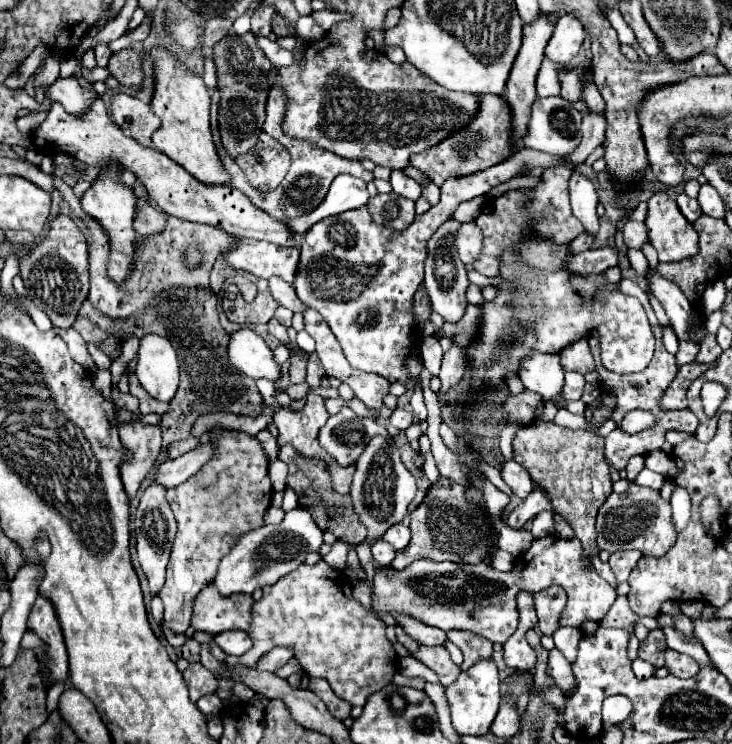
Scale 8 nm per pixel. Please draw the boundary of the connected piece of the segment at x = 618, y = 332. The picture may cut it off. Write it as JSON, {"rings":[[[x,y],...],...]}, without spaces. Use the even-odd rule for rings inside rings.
{"rings":[[[528,240],[522,244],[518,254],[512,254],[512,262],[508,262],[508,270],[504,266],[504,282],[498,286],[498,296],[494,302],[484,302],[482,312],[482,328],[476,344],[466,350],[468,358],[474,360],[474,386],[482,384],[500,384],[508,372],[518,372],[520,358],[528,352],[528,348],[538,348],[540,352],[560,352],[568,344],[576,342],[582,336],[592,332],[600,334],[602,344],[602,364],[618,374],[640,372],[648,366],[654,354],[654,334],[650,330],[646,312],[638,300],[632,296],[624,296],[618,292],[616,284],[604,284],[602,276],[576,276],[562,270],[562,260],[566,258],[568,246],[554,246],[542,240]]]}

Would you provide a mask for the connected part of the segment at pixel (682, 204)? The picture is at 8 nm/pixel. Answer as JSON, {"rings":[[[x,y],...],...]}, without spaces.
{"rings":[[[682,192],[682,194],[678,194],[676,202],[678,202],[678,208],[680,208],[680,212],[686,216],[686,220],[688,220],[688,222],[694,222],[694,220],[702,214],[698,200],[688,198],[684,192]]]}

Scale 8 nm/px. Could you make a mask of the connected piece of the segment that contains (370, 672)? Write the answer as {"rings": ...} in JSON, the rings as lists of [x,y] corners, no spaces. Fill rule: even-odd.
{"rings":[[[326,562],[318,564],[302,564],[294,572],[282,576],[278,584],[270,588],[262,588],[264,596],[252,608],[252,622],[248,628],[248,636],[252,638],[254,646],[242,656],[226,656],[228,666],[254,666],[258,658],[270,652],[276,646],[290,648],[294,658],[300,662],[308,676],[318,676],[330,682],[332,690],[338,698],[346,700],[350,706],[364,706],[368,694],[382,690],[392,682],[392,676],[398,670],[398,656],[394,652],[392,642],[386,638],[386,624],[370,610],[366,610],[352,594],[352,584],[348,582],[346,574],[332,568]]]}

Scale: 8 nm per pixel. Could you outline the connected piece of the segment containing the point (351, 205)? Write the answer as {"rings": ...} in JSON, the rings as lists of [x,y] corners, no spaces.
{"rings":[[[338,174],[332,184],[328,194],[324,196],[322,204],[318,208],[314,208],[312,212],[308,212],[306,216],[298,216],[298,218],[286,218],[286,226],[290,230],[292,236],[302,236],[306,234],[306,230],[310,230],[316,222],[328,218],[328,216],[336,216],[342,214],[346,210],[354,210],[360,208],[368,202],[368,190],[366,190],[366,182],[360,178],[354,178],[350,174]]]}

